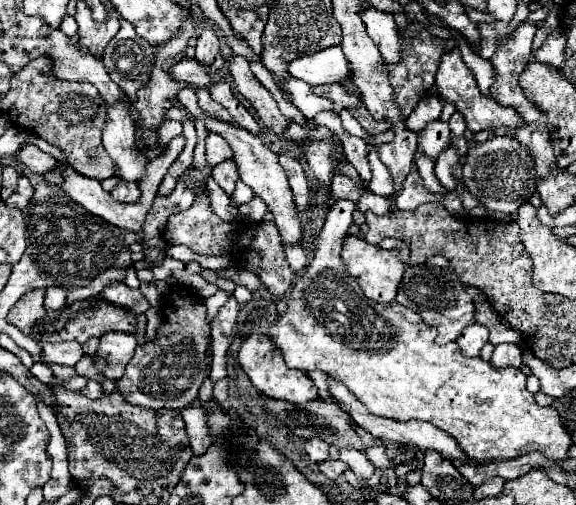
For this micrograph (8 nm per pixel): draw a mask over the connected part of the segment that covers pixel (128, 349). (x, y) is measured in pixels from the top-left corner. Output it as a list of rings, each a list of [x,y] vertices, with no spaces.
[[[106,332],[102,334],[100,338],[100,344],[98,344],[98,350],[94,356],[98,358],[104,358],[108,368],[102,372],[102,376],[110,378],[110,380],[116,380],[124,374],[124,368],[126,364],[130,362],[132,354],[134,354],[134,348],[136,348],[136,334],[130,334],[130,332]]]

